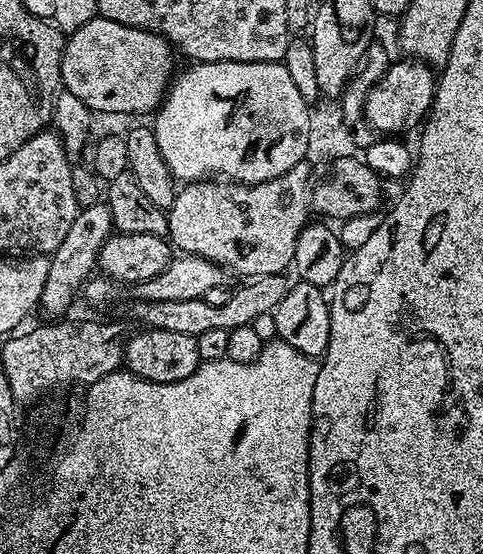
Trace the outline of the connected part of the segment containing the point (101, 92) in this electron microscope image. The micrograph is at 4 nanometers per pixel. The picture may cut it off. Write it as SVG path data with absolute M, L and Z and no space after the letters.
M98 16L68 35L65 51L61 54L61 80L64 89L74 93L93 112L102 110L105 114L145 114L149 110L150 113L160 106L165 91L171 85L175 74L173 54L174 47L158 34L134 26L115 24L115 20Z

